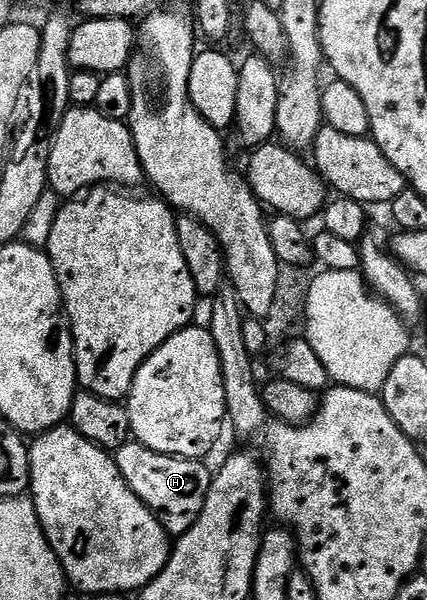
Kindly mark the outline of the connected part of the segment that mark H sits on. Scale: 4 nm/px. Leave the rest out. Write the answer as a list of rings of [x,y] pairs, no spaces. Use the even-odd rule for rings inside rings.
[[[133,440],[116,451],[116,461],[128,488],[132,488],[139,500],[154,513],[167,534],[181,536],[189,532],[208,496],[212,474],[209,469],[206,471],[205,461],[152,452],[152,448],[144,448]]]

